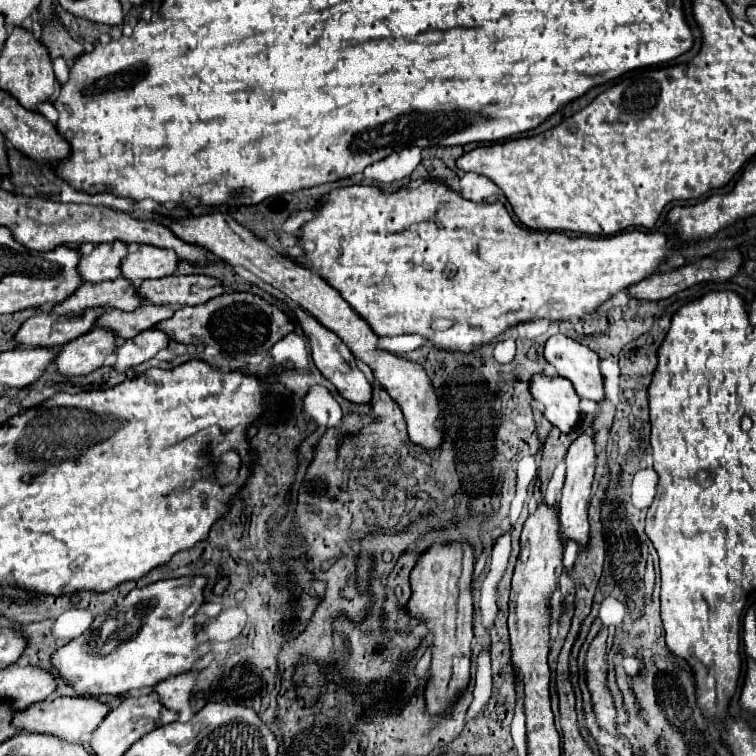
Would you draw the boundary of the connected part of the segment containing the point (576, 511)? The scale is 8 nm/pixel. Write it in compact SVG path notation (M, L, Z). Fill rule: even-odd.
M578 434L576 440L570 444L566 454L566 482L562 488L562 500L560 500L560 532L562 538L572 538L580 546L588 544L588 510L586 500L590 496L590 486L594 478L594 462L596 462L596 444L594 434Z

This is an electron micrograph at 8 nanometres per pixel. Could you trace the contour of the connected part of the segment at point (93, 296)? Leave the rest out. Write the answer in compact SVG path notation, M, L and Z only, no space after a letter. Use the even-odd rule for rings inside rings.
M116 278L112 282L100 282L100 284L88 284L84 282L74 294L70 294L60 304L54 304L50 308L52 314L82 314L84 310L134 310L142 298L136 296L134 284L126 278Z

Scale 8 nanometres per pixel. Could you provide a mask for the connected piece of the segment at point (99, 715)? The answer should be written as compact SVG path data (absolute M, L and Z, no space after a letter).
M54 696L52 700L36 702L28 706L26 710L18 710L12 716L12 726L18 732L38 732L38 734L50 734L56 738L64 738L66 742L82 742L86 744L92 736L92 730L102 722L104 714L108 714L108 704L100 702L94 696Z

